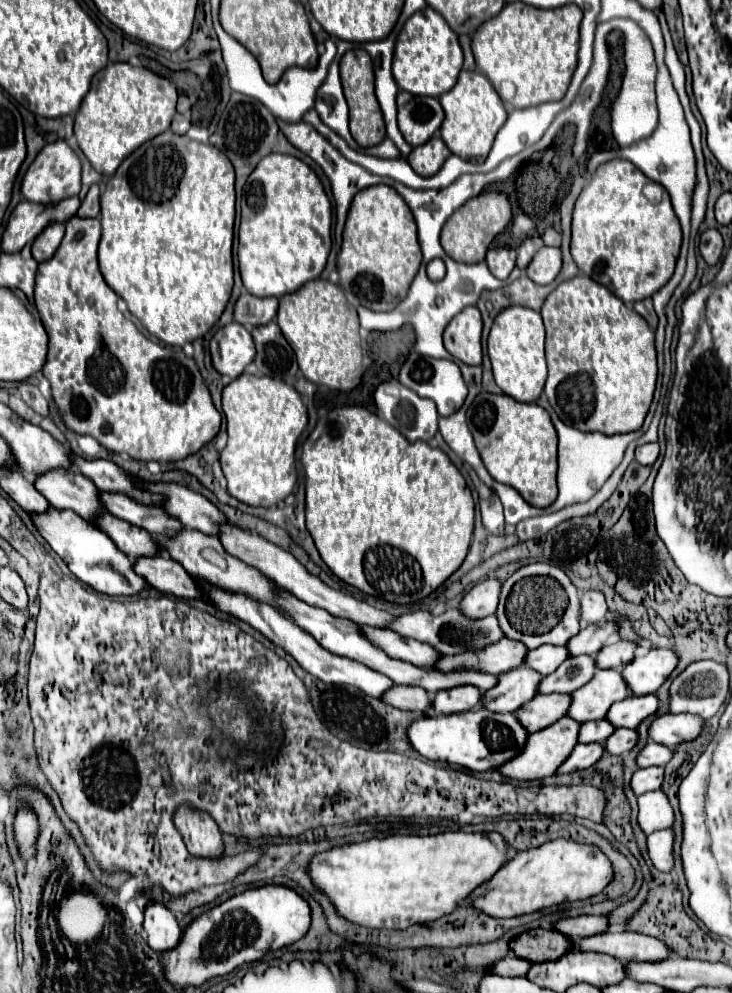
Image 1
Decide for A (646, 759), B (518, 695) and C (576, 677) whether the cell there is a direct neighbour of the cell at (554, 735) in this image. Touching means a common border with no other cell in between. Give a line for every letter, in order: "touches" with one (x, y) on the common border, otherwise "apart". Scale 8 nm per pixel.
A: apart
B: apart
C: apart

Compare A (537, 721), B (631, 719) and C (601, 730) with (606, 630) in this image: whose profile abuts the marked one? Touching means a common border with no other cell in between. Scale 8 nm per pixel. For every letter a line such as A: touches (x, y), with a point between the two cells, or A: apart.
A: apart
B: apart
C: apart

